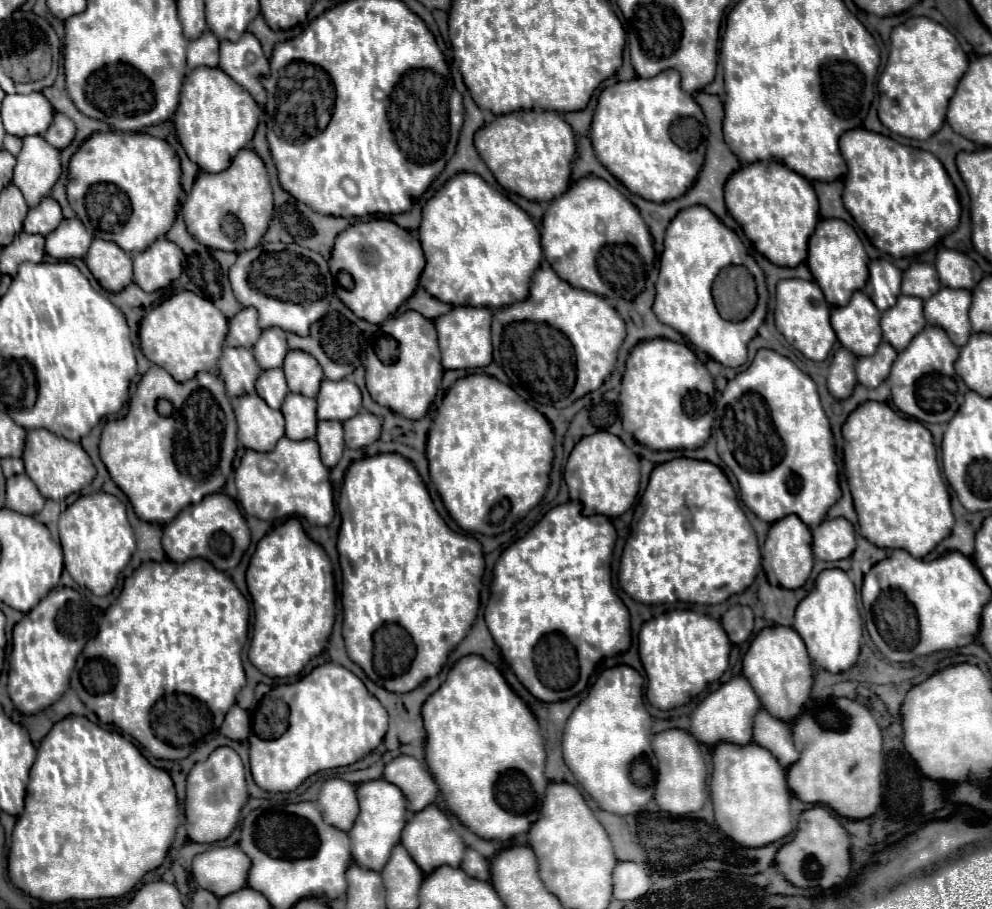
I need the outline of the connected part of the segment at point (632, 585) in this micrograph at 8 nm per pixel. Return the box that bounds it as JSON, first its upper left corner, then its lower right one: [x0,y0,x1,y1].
[619,457,761,605]

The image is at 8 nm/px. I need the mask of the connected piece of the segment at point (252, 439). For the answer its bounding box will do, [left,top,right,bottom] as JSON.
[233,393,285,451]

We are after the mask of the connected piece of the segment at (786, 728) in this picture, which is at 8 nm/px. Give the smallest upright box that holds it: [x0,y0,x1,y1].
[753,709,799,769]

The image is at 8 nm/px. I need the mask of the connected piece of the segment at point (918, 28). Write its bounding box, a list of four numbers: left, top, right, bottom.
[877,17,967,139]

